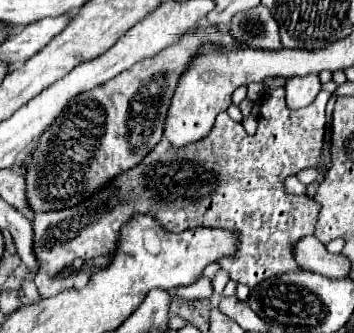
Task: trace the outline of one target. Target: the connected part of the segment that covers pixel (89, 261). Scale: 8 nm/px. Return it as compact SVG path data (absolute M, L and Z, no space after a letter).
M278 88L264 96L258 116L260 124L254 136L248 136L244 128L240 128L240 124L232 122L232 118L226 116L226 112L222 112L218 114L214 128L204 140L186 144L182 148L174 148L166 138L162 138L146 154L146 160L142 160L142 164L118 174L114 180L110 180L110 184L104 184L98 192L90 194L90 198L70 208L36 214L34 254L40 262L40 270L34 282L40 290L40 296L50 298L70 288L82 288L84 284L88 284L94 272L108 268L110 260L114 258L114 252L118 250L122 226L140 214L152 216L168 232L184 232L186 228L194 228L194 226L212 226L212 228L226 228L238 232L240 246L236 256L228 260L220 260L218 264L222 266L222 270L230 274L234 282L246 284L248 288L254 288L262 280L274 278L282 272L300 270L298 262L294 260L294 246L298 244L298 240L314 232L321 206L306 195L286 194L282 190L282 182L286 176L296 174L302 168L316 166L326 132L324 110L328 98L330 94L322 90L316 96L316 102L312 102L310 106L300 110L290 110L284 102L284 88Z

